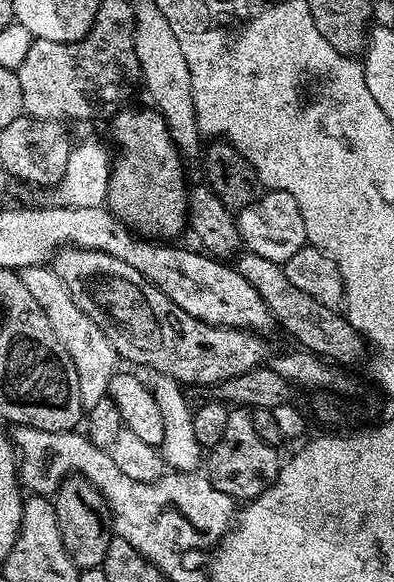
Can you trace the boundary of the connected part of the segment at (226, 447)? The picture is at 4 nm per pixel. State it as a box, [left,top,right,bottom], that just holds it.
[205,409,281,501]

